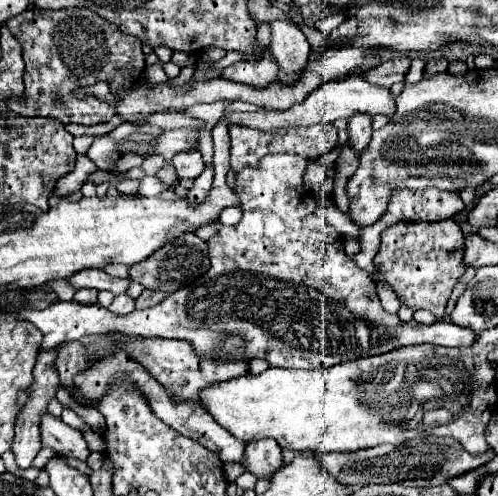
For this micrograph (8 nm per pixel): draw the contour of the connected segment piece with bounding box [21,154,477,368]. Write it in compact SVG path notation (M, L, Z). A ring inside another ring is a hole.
M273 154L273 156L265 156L259 164L259 168L245 168L237 174L237 196L243 204L243 218L237 226L221 226L219 232L207 240L209 244L209 260L211 260L211 268L209 268L209 274L201 276L197 282L185 286L183 290L177 290L173 294L169 294L161 304L153 306L153 308L147 308L147 310L133 310L131 314L127 316L115 316L111 314L107 308L101 308L99 304L93 304L93 306L85 306L85 304L79 304L79 302L57 302L45 310L21 310L21 318L25 318L27 322L31 322L35 328L39 328L43 332L43 344L41 344L41 350L49 350L49 348L55 348L63 342L73 342L73 340L79 340L87 334L107 334L107 332L121 332L121 334L127 334L127 336L141 336L141 338L181 338L181 340L187 340L195 346L195 350L199 354L213 354L213 356L219 356L221 352L221 346L223 346L223 340L225 340L225 334L239 334L243 336L247 342L245 342L245 348L243 352L235 352L233 358L235 360L253 360L253 358L263 358L267 362L271 362L271 366L283 366L283 368L327 368L327 366L333 366L333 364L341 364L341 362L347 362L347 360L357 360L357 358L363 358L363 356L377 356L377 354L385 354L385 352L391 352L395 348L401 348L401 346L411 346L411 344L435 344L435 346L455 346L455 348L461 348L461 346L473 346L475 340L477 340L477 332L469 330L469 328L463 328L463 326L457 326L453 322L433 322L431 326L421 326L417 322L411 320L411 334L395 334L395 326L399 324L399 318L395 314L387 314L383 310L383 306L379 304L379 296L377 296L377 290L375 290L375 282L369 274L365 274L365 270L361 270L351 258L345 258L345 250L343 250L343 238L339 232L333 230L333 226L325 220L323 216L323 208L319 206L317 198L313 194L309 194L305 188L303 188L303 174L307 170L307 160L297 156L297 154Z

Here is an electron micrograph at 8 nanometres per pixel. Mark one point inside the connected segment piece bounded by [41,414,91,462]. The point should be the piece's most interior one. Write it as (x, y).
(67, 442)

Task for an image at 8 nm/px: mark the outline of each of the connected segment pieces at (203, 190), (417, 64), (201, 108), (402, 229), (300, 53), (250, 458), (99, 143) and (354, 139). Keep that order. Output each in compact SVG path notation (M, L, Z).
M207 166L203 170L203 174L199 178L195 178L195 186L189 192L189 196L187 196L189 204L201 204L209 196L211 184L213 184L213 166Z
M415 58L415 60L411 62L407 74L405 74L405 82L417 82L417 80L421 80L421 76L423 76L423 66L425 66L425 60L423 60L423 58Z
M229 102L197 104L197 106L189 108L185 114L187 114L187 116L193 116L193 118L201 118L203 122L209 122L209 126L213 128L213 126L221 120L221 116L223 116L223 112L225 112L225 108L227 108L227 106L229 106Z
M449 218L445 222L397 222L381 234L381 248L375 256L377 270L385 272L385 280L405 298L411 310L429 310L437 318L445 314L445 304L451 296L457 278L465 272L463 252L447 250L465 242L461 226Z
M291 20L271 22L271 46L273 58L287 74L301 74L309 58L309 42L305 34Z
M263 438L259 442L247 442L245 458L241 460L241 466L257 478L271 480L273 474L283 466L279 444L273 438Z
M99 136L99 138L95 138L95 142L91 144L87 156L95 162L95 166L97 166L99 170L111 172L111 174L121 176L121 178L127 174L127 172L113 172L113 168L115 168L115 164L119 162L121 154L117 154L117 140L113 140L113 138L109 138L109 136Z
M357 114L353 118L349 118L349 126L347 126L347 132L349 132L349 146L361 154L361 150L365 146L369 146L371 142L371 118L367 114Z

